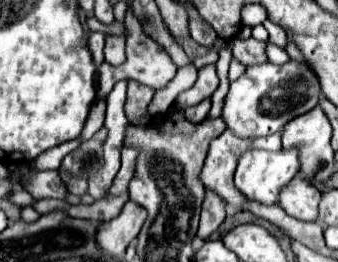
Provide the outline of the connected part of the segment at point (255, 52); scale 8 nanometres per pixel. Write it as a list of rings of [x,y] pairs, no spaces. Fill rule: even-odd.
[[[234,38],[234,58],[240,60],[242,64],[262,64],[266,62],[266,42],[258,42],[254,38],[248,38],[248,40],[240,40],[240,38]]]

